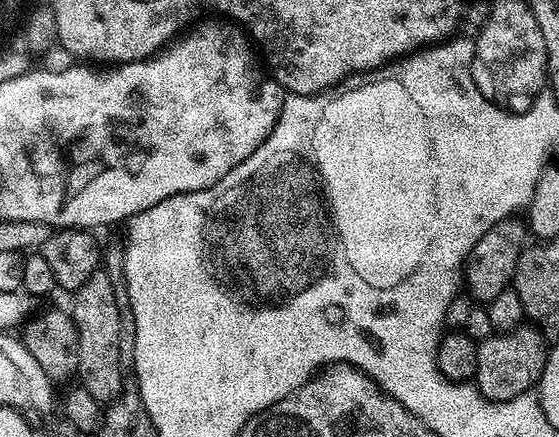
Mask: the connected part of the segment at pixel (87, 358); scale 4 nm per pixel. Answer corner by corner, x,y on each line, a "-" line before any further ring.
98,270
71,297
70,315
76,324
78,334
78,373
79,383
86,391
107,406
116,400
122,387
118,372
118,313
114,306
114,291
103,270

